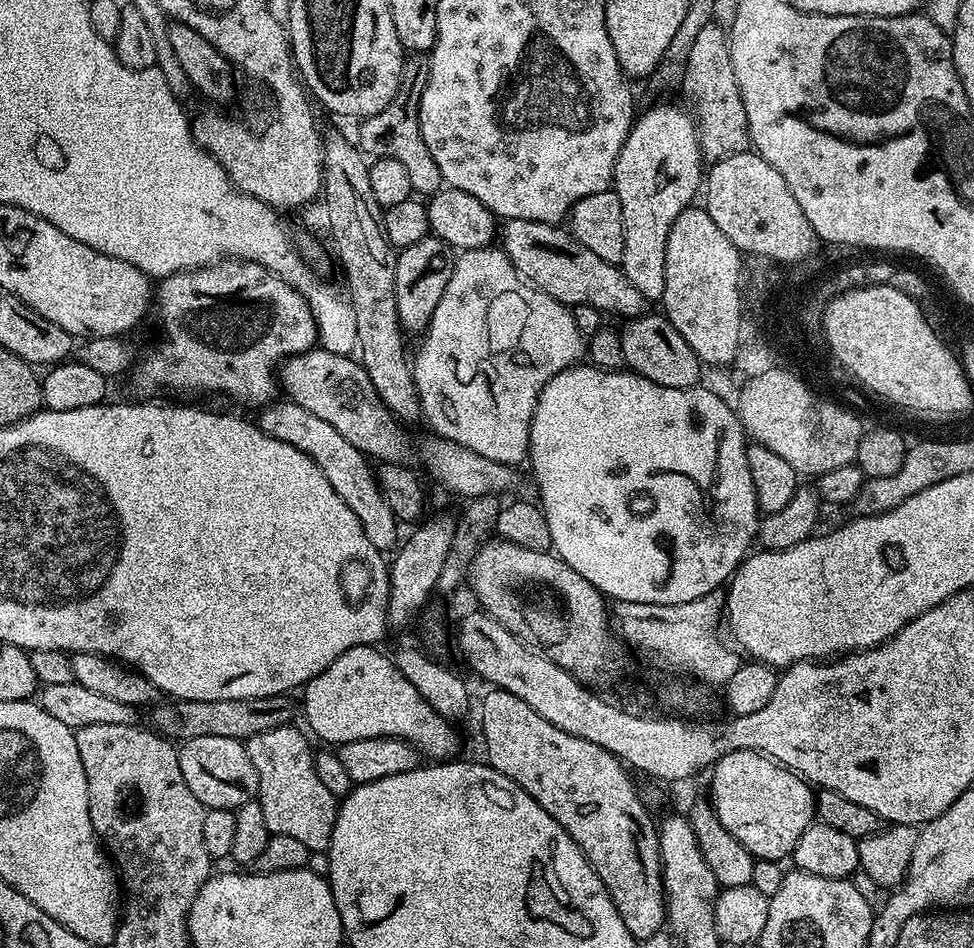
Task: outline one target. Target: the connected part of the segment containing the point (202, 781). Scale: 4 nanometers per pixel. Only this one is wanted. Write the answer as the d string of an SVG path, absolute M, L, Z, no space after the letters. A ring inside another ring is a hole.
M194 738L185 740L179 745L182 778L190 786L194 798L204 804L205 809L230 808L238 809L246 802L257 799L260 791L258 770L250 762L250 754L245 741L226 738Z

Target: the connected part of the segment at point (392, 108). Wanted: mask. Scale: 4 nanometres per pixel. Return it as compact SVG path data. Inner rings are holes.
M422 52L405 55L400 88L396 91L396 97L390 102L390 106L386 106L386 110L373 116L365 116L359 121L360 140L358 139L360 151L369 157L385 156L401 163L406 174L410 174L413 193L424 198L431 197L432 193L439 192L442 187L438 162L434 162L426 142L422 142L420 99L426 85L428 85L428 56Z

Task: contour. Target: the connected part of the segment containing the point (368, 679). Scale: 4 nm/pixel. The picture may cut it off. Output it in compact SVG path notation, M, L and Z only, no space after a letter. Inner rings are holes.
M367 644L366 646L354 646L346 650L326 670L322 675L315 676L308 681L302 689L304 704L302 700L302 716L308 719L308 724L312 727L311 735L317 736L320 740L325 740L325 745L339 746L346 742L354 742L358 738L378 738L379 736L396 736L399 740L406 740L419 750L421 757L432 762L444 762L456 752L456 732L453 725L442 718L418 694L410 682L406 682L406 674L398 670L395 659L391 655L383 656L379 647Z

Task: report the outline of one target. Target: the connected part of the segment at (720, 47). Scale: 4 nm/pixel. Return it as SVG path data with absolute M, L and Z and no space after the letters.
M713 22L702 26L684 67L683 88L692 99L690 108L694 113L696 132L700 135L700 154L705 161L725 160L728 156L749 151L752 139L746 122L746 106L740 97L738 78L734 78L725 25Z

